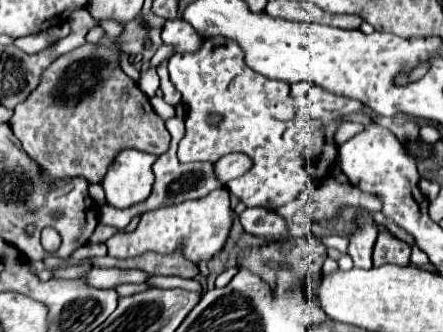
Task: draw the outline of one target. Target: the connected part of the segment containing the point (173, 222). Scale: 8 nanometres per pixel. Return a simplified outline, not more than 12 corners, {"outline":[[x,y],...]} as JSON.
{"outline":[[221,187],[149,211],[107,239],[109,257],[181,251],[197,265],[225,247],[233,209]]}

